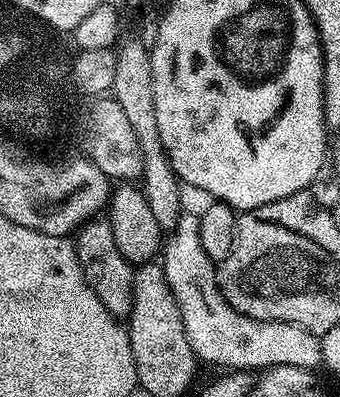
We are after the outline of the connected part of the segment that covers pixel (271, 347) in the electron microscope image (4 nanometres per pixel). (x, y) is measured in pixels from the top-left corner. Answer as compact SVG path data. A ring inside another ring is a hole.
M181 214L169 235L172 236L169 239L167 236L162 243L164 276L178 301L186 341L190 341L190 349L194 349L201 364L218 363L222 369L238 371L294 365L315 372L316 366L321 366L321 336L286 321L248 317L224 300L218 282L217 264L202 247L199 214Z

